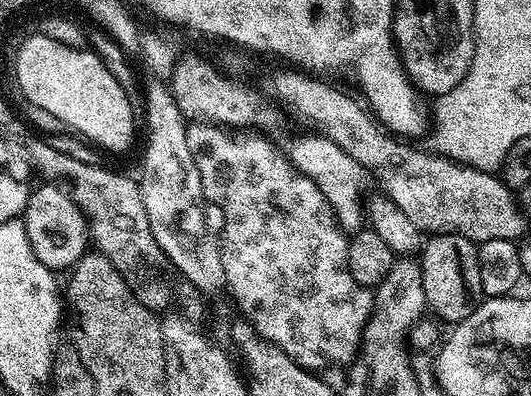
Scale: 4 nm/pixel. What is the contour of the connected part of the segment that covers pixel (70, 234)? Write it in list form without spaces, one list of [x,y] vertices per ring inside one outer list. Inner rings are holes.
[[[46,181],[43,184],[43,187],[33,188],[31,197],[26,203],[24,212],[26,232],[38,260],[50,271],[61,273],[62,270],[65,272],[73,268],[78,258],[86,254],[88,224],[85,213],[80,210],[73,194],[65,186],[54,181]]]

